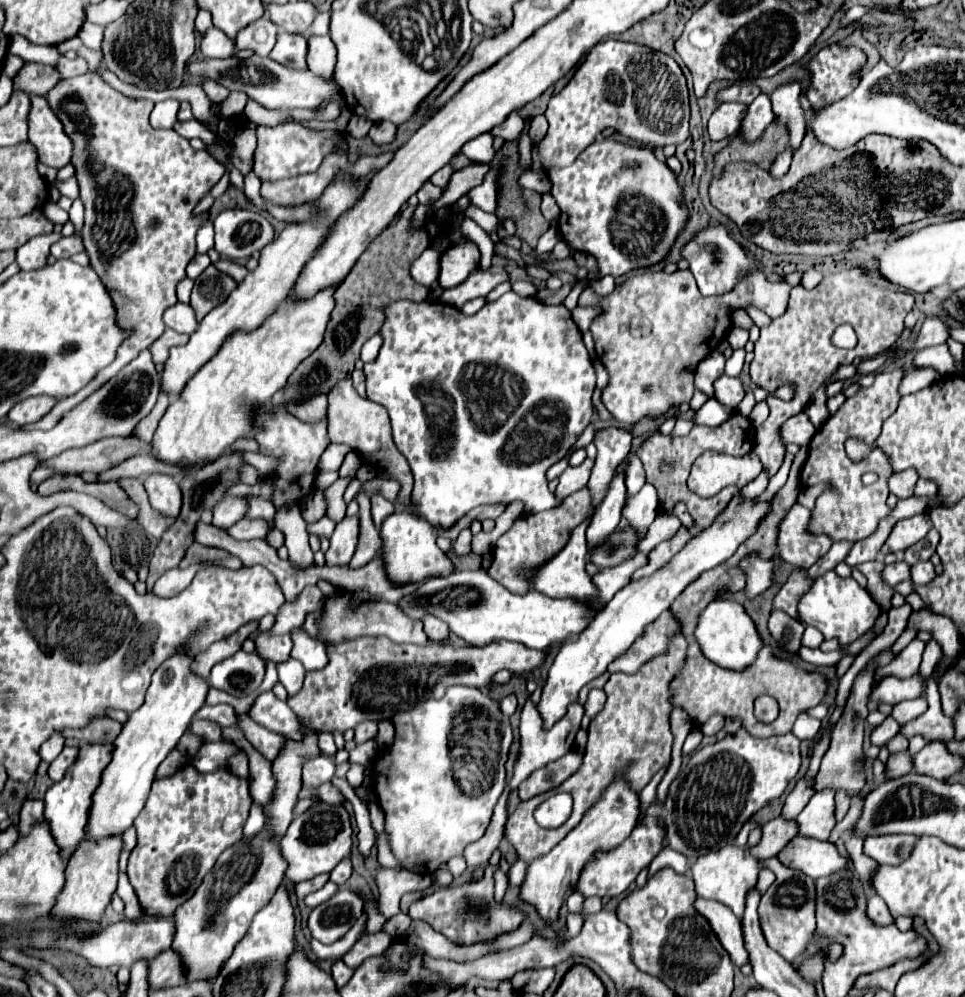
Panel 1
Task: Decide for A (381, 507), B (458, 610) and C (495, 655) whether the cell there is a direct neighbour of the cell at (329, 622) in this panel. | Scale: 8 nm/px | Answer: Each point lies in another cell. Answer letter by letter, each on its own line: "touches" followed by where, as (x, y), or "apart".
A: apart
B: touches (407, 613)
C: touches (388, 639)

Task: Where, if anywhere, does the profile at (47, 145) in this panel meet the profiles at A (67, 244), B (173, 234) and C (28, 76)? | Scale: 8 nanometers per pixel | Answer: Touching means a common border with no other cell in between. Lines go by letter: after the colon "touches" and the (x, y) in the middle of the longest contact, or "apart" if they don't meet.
A: apart
B: touches (62, 128)
C: touches (38, 95)

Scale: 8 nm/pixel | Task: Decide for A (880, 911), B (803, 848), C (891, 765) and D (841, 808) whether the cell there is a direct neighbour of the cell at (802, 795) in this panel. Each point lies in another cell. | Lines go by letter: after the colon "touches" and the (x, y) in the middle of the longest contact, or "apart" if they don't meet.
A: apart
B: apart
C: apart
D: apart

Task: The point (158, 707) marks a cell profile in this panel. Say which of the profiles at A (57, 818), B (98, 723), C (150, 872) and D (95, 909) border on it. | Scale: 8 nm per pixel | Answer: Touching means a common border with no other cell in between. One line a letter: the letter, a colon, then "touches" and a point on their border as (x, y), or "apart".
A: touches (98, 785)
B: touches (118, 734)
C: touches (145, 802)
D: touches (103, 837)

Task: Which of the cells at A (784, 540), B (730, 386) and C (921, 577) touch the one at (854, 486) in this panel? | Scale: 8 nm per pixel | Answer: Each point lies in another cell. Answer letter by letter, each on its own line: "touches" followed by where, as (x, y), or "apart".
A: touches (813, 533)
B: apart
C: apart

